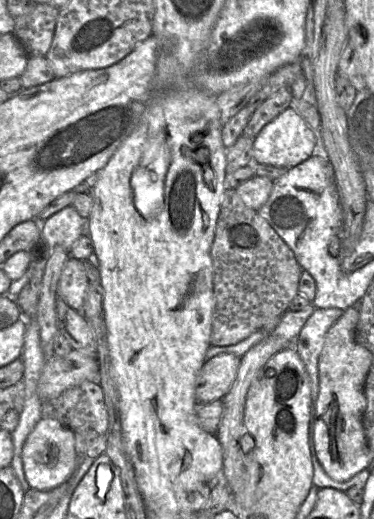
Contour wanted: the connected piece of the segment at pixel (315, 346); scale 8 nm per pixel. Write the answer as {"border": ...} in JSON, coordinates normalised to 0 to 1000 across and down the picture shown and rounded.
{"border":[[[904,593],[845,595],[789,653],[786,671],[813,699],[829,726],[832,784],[824,840],[834,890],[832,844],[840,844],[840,776],[845,776],[856,753],[850,717],[853,686],[864,672],[877,636],[917,603],[920,599]]]}

